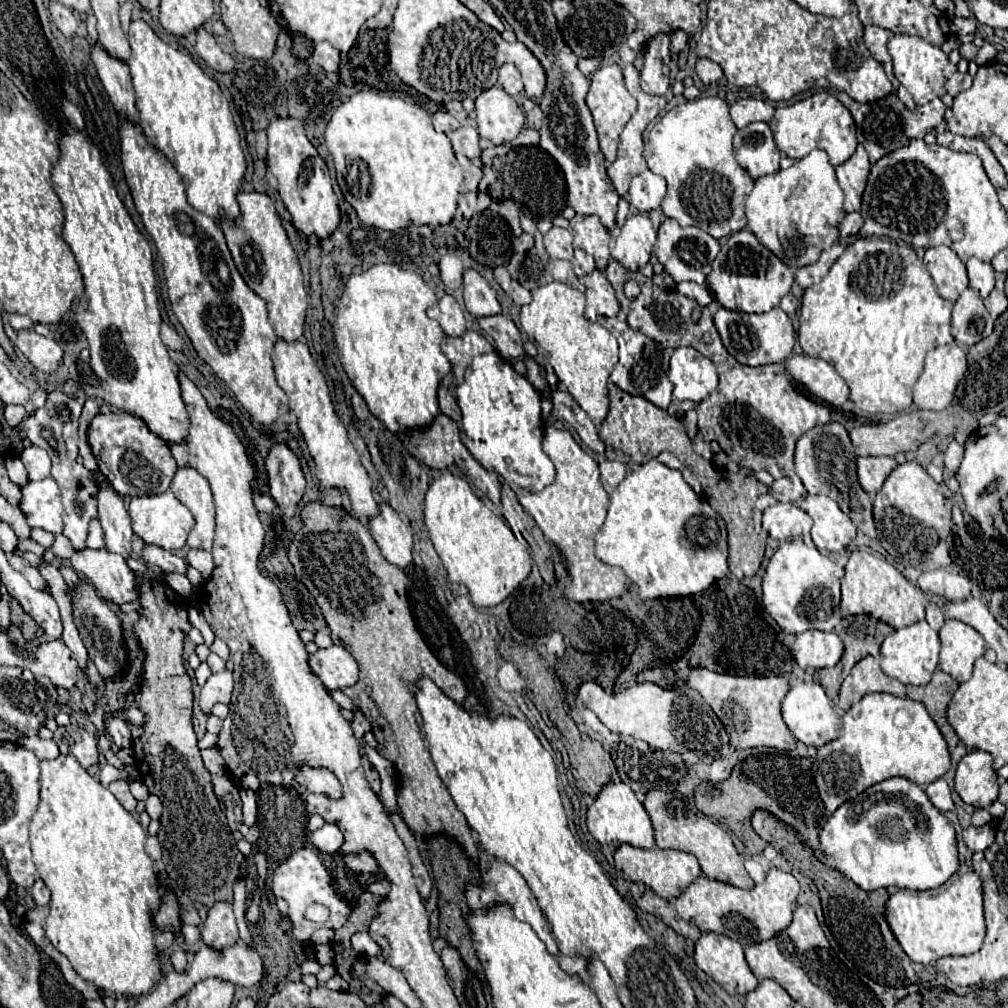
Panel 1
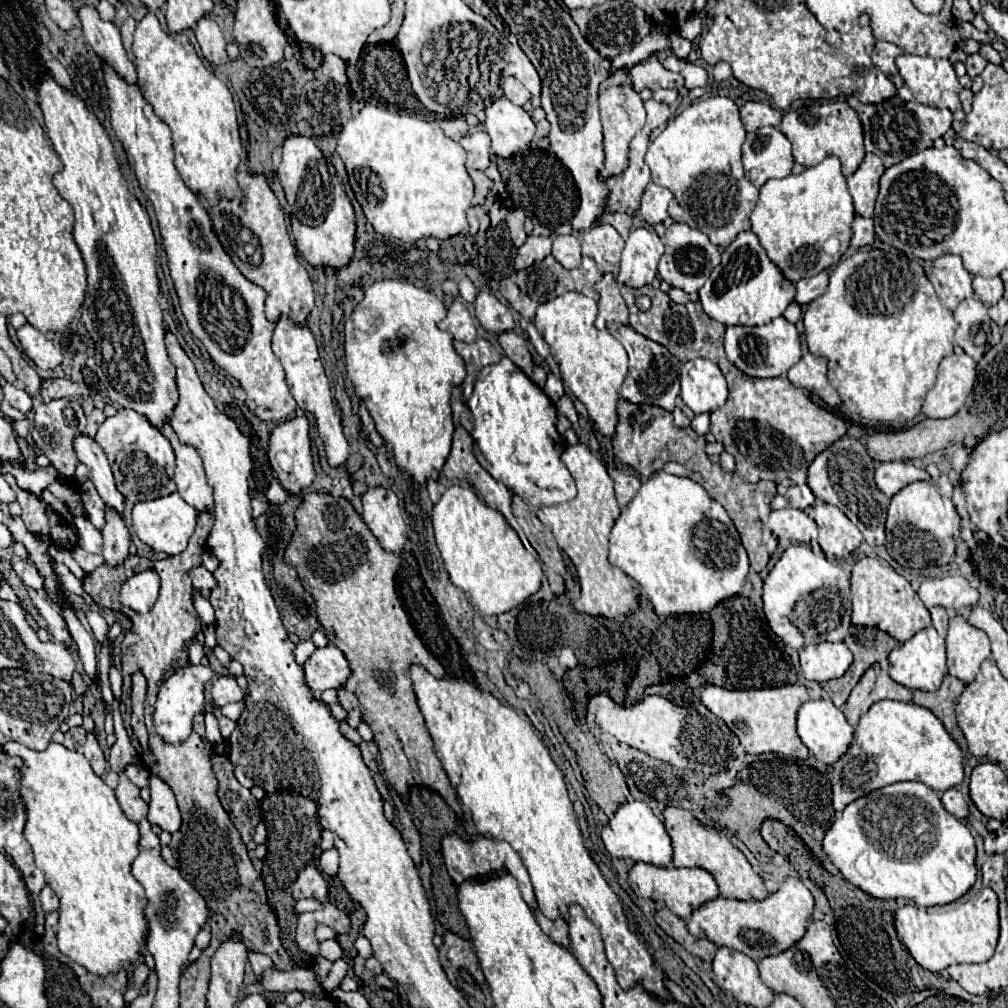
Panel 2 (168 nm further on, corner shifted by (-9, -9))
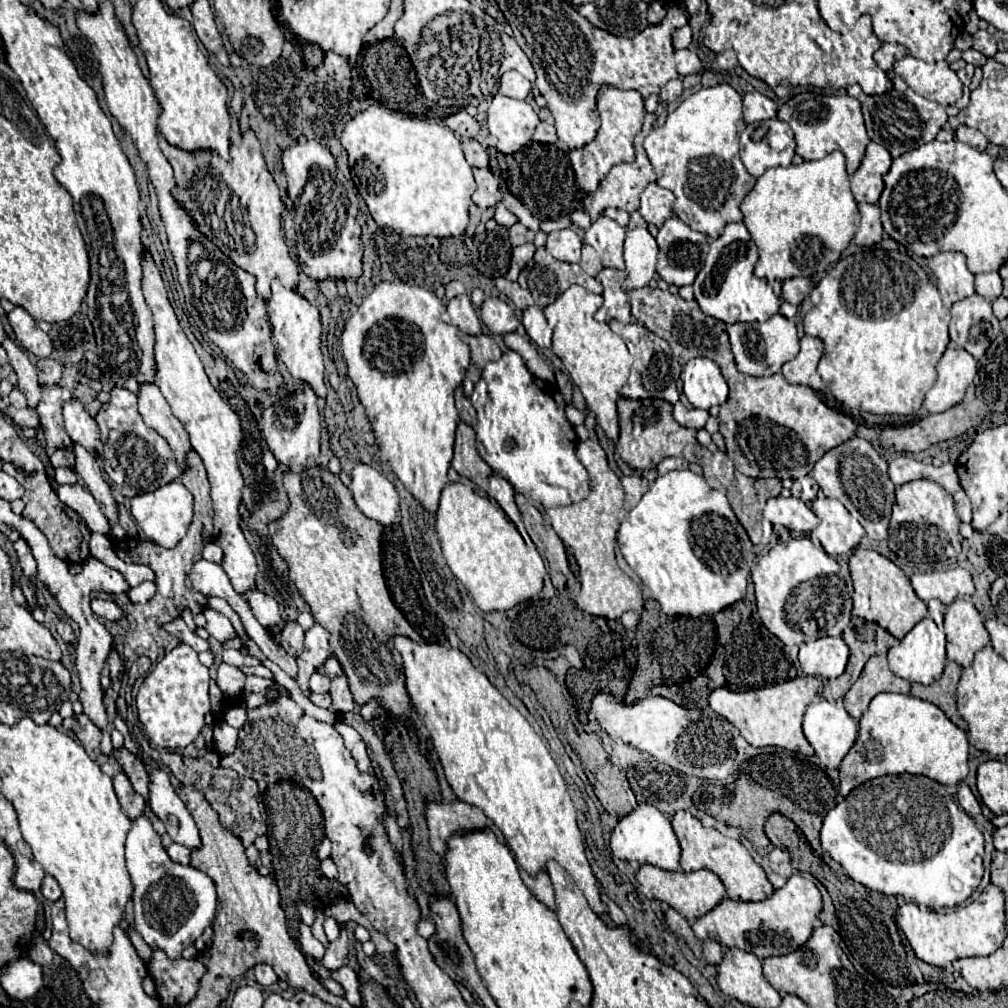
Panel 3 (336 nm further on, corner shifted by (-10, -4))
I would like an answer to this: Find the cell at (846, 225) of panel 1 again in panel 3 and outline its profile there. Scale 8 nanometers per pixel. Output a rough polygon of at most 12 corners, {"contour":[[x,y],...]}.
{"contour":[[859,203],[861,225],[853,237],[857,245],[875,245],[883,239],[877,205]]}

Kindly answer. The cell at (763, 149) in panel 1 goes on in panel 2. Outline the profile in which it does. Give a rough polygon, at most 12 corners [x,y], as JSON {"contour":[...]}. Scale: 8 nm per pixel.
{"contour":[[772,126],[746,136],[746,178],[762,188],[794,166],[788,138]]}

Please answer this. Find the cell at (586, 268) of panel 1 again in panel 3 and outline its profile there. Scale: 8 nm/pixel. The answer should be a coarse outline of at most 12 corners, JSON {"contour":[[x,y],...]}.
{"contour":[[583,245],[579,265],[587,275],[603,269],[597,251],[591,245]]}

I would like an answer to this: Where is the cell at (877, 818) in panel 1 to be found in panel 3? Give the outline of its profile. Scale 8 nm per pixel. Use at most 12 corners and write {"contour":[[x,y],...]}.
{"contour":[[865,781],[821,827],[853,881],[929,909],[979,887],[965,783]]}

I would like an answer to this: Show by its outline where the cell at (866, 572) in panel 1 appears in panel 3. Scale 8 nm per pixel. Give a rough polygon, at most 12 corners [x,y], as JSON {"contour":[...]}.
{"contour":[[881,553],[849,559],[853,615],[903,639],[927,605]]}

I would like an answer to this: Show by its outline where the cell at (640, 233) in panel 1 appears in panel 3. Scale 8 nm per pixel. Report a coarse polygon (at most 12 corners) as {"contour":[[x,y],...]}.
{"contour":[[647,227],[627,231],[625,287],[649,285],[657,243]]}

